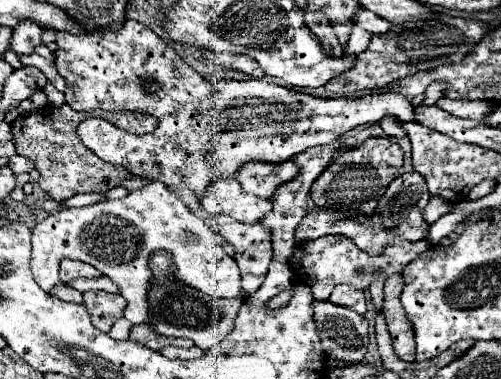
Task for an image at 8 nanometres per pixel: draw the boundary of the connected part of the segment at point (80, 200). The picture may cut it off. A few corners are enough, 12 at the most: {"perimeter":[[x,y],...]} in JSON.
{"perimeter":[[75,195],[67,199],[67,207],[83,207],[103,201],[97,195]]}

